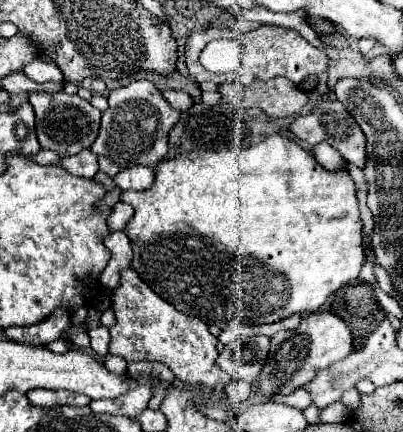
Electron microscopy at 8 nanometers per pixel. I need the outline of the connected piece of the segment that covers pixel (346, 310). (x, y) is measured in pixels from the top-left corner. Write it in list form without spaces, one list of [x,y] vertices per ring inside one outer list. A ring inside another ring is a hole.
[[[352,284],[332,302],[332,312],[350,324],[354,348],[362,348],[374,328],[380,324],[380,306],[368,284]]]

